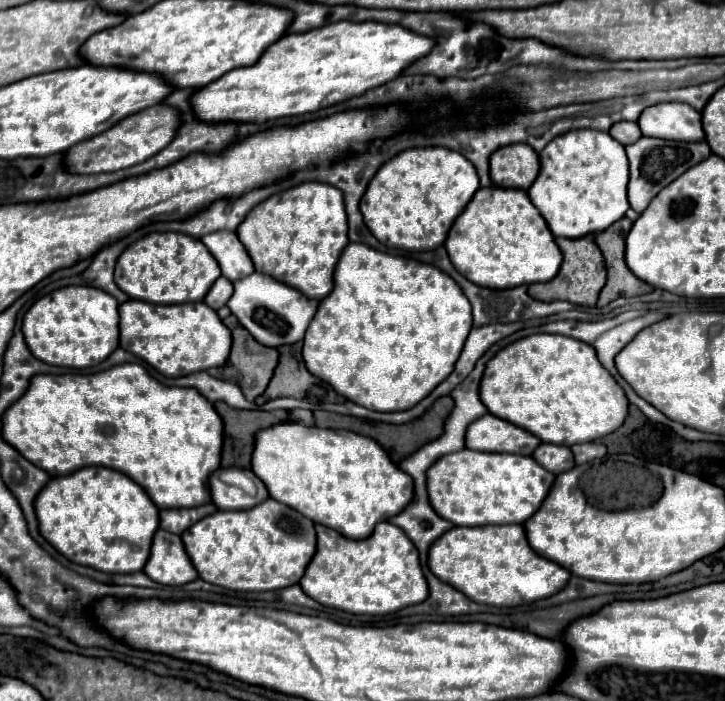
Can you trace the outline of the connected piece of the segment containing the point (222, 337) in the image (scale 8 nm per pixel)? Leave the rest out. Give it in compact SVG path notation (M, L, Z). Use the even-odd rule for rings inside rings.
M127 300L119 306L119 346L165 376L185 376L199 370L223 366L231 348L231 332L221 322L215 310L205 302L191 304L155 305L139 300Z

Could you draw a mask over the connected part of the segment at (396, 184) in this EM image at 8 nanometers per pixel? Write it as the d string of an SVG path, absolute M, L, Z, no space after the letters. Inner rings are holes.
M413 148L379 168L361 198L361 214L371 234L389 248L435 250L445 242L455 218L477 190L477 172L463 154L447 148Z

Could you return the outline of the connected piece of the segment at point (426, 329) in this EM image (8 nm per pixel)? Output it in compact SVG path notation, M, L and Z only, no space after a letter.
M351 242L343 250L343 254L341 254L341 258L337 262L337 268L335 268L335 288L333 288L333 292L319 302L317 314L313 316L313 320L311 320L309 328L307 328L305 344L303 344L303 360L307 364L307 370L313 376L317 376L323 382L331 384L339 394L347 396L349 400L353 400L359 406L365 406L365 408L377 410L377 412L409 410L415 404L419 404L425 396L429 396L453 372L455 362L459 360L461 348L463 348L463 344L465 344L465 340L469 336L469 330L471 330L471 304L469 304L467 296L461 292L461 288L457 286L457 282L451 276L447 276L445 272L441 272L435 266L429 266L429 264L423 264L423 262L417 262L417 260L411 260L411 258L403 258L403 256L385 254L385 252L373 250L369 246L353 244Z

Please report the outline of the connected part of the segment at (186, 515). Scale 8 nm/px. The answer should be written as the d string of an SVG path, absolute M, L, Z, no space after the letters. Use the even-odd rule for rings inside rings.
M205 504L205 506L197 506L197 508L183 508L183 510L161 510L159 528L173 532L173 534L181 534L183 530L193 526L201 518L211 516L215 512L217 512L215 504Z

